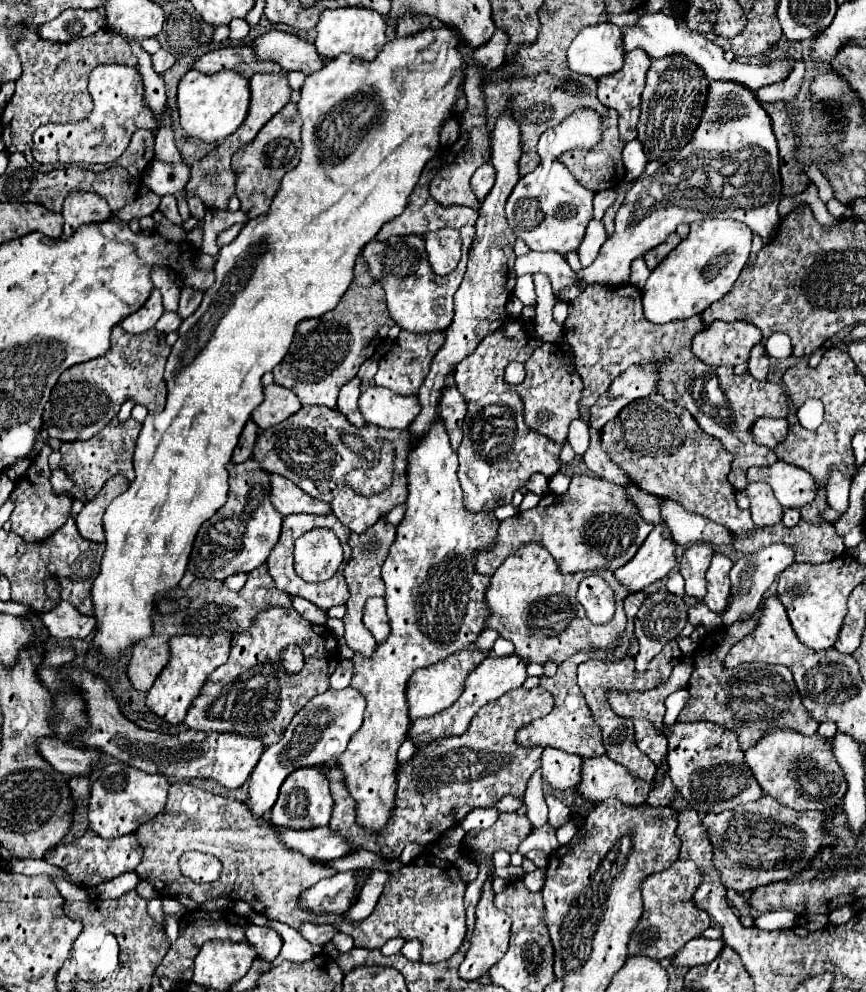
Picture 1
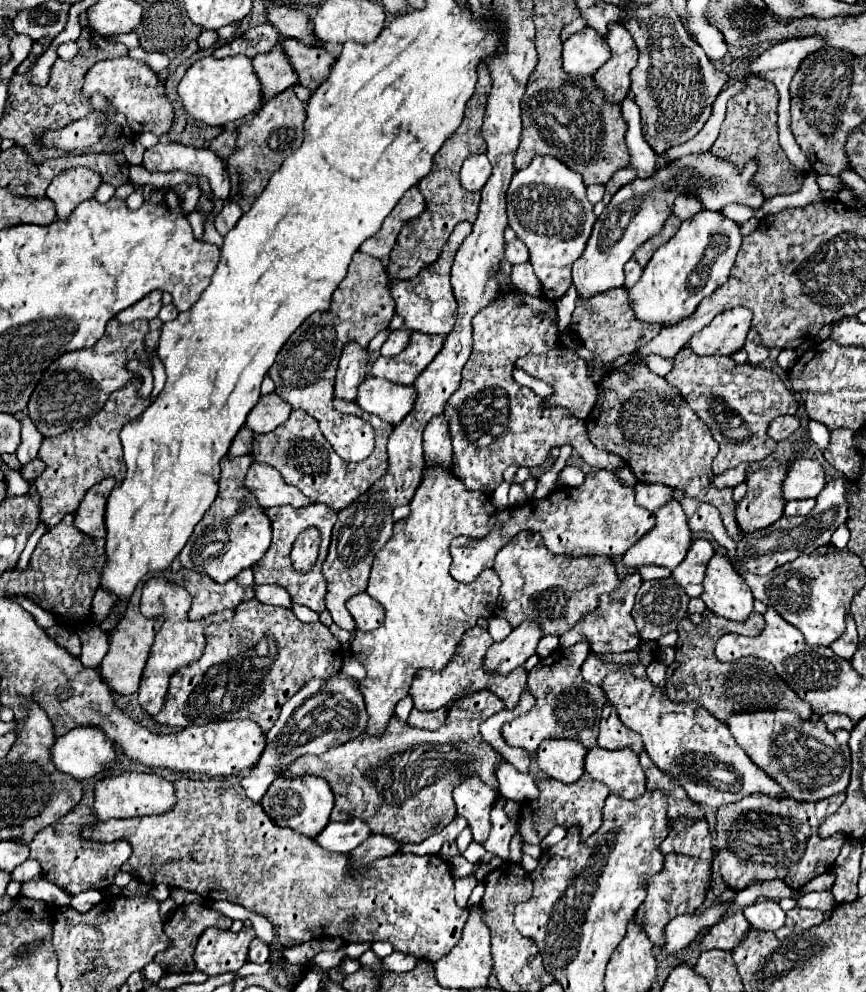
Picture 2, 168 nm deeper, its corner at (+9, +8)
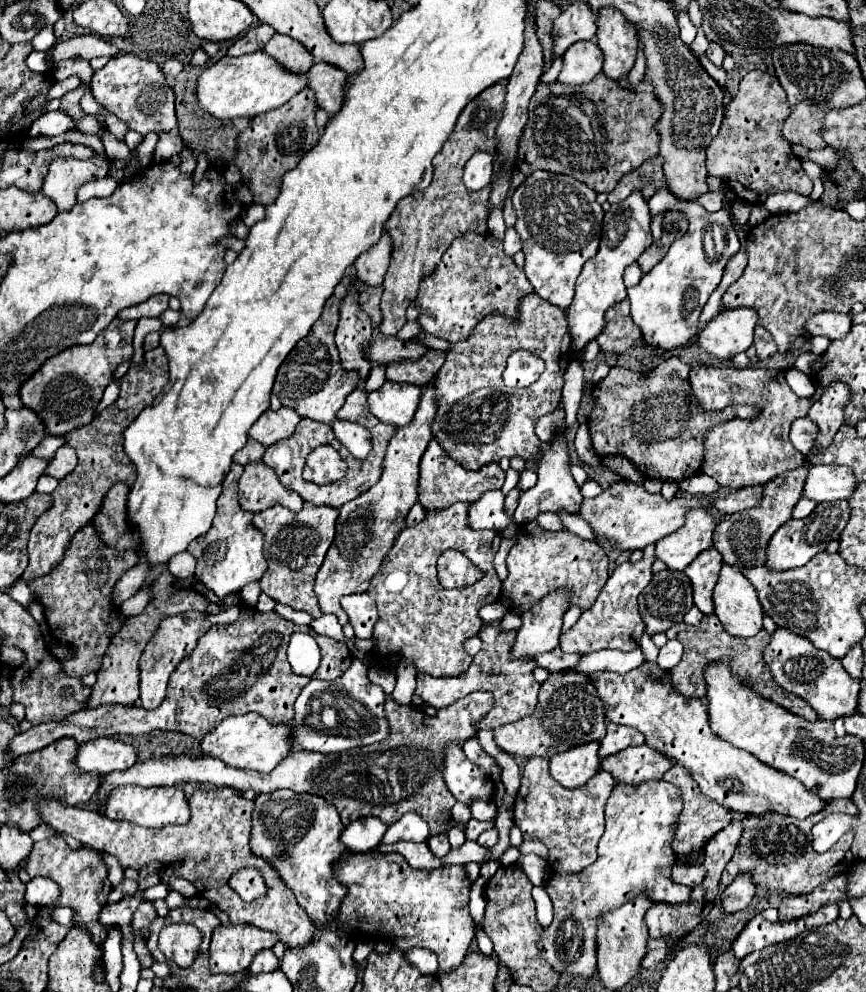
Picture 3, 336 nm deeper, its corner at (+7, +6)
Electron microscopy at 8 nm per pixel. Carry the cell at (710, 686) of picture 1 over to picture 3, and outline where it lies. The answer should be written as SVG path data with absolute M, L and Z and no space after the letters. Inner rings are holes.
M707 614L707 616L701 618L701 622L697 626L689 626L689 624L673 626L671 630L667 630L667 638L679 640L683 644L683 648L685 648L685 654L683 654L681 662L671 670L671 684L673 684L673 688L681 696L687 696L687 698L705 698L707 684L705 684L703 672L705 672L705 668L709 664L723 662L723 664L729 664L733 676L737 676L743 684L749 684L759 696L769 698L771 702L787 708L789 712L793 712L797 716L803 716L803 718L807 718L811 722L817 720L817 712L803 698L799 698L799 696L783 690L773 680L767 664L763 662L763 650L769 644L769 638L771 638L771 634L765 628L761 632L757 632L755 636L751 636L751 638L737 638L737 636L727 634L727 630L721 626L721 622L719 622L719 618L715 614Z

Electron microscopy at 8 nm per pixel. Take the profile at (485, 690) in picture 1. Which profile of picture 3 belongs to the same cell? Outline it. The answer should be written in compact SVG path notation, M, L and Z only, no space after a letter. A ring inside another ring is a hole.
M569 590L549 594L543 602L535 604L521 618L523 624L517 630L515 644L511 648L513 658L535 658L537 654L549 652L559 644L563 614L567 612Z

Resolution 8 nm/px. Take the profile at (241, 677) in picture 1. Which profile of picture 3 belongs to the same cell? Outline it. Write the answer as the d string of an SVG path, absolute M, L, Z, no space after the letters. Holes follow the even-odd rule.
M243 606L239 618L233 624L217 624L211 626L211 630L207 630L195 650L175 668L175 674L171 674L169 678L169 686L167 686L167 696L163 700L163 704L155 710L143 710L137 706L121 706L121 704L109 704L109 706L97 706L97 708L83 708L79 712L75 712L71 718L67 718L67 722L51 722L51 724L39 724L29 728L27 732L17 734L9 746L7 746L7 754L11 758L17 758L21 754L29 754L35 750L41 750L43 746L71 736L77 742L87 742L91 738L97 736L119 736L119 734L147 734L153 730L175 730L175 732L183 732L183 734L191 734L193 738L203 738L203 734L211 732L217 728L217 724L227 718L227 716L235 716L235 714L247 714L247 712L257 712L263 718L267 718L273 724L287 724L291 720L293 714L293 702L299 696L299 690L309 682L307 676L297 676L287 660L287 644L293 632L307 632L311 634L319 648L321 648L321 666L317 668L317 678L321 680L331 680L331 678L339 678L339 674L343 674L347 670L347 666L351 664L351 654L345 642L337 642L335 638L329 636L319 636L315 634L315 630L311 626L297 626L285 618L281 618L279 614L275 614L275 610L271 612L259 612L257 608L251 606Z

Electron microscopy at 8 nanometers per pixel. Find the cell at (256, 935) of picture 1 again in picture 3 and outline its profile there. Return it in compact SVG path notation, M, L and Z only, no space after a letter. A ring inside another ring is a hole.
M267 948L267 950L261 950L255 958L253 958L253 964L249 966L249 972L253 972L253 974L259 974L259 972L271 972L271 970L275 970L277 968L277 958L275 958L275 954Z

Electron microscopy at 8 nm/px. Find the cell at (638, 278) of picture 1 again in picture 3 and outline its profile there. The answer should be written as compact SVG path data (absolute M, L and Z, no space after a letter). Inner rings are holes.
M631 264L631 266L625 270L625 286L627 286L627 288L631 288L631 286L639 284L641 276L643 276L641 268L639 268L637 264Z

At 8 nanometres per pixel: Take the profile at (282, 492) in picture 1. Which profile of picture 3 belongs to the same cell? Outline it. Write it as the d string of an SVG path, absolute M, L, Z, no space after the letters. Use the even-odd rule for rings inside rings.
M263 462L247 464L243 476L239 478L239 502L249 512L261 512L275 504L281 504L293 512L303 508L303 498L293 490L287 490L273 468Z

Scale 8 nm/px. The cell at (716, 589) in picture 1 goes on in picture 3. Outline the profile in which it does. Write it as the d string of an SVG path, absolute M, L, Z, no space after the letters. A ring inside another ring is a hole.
M723 562L713 590L715 614L733 636L755 636L763 628L763 608L753 584L733 566Z

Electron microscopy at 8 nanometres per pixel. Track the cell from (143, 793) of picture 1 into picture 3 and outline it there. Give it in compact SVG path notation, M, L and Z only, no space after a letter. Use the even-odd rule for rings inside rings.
M117 786L107 796L107 804L103 814L111 820L127 820L147 828L163 828L167 824L183 824L189 822L189 806L185 794L179 786L159 786L159 788L143 788L143 786Z

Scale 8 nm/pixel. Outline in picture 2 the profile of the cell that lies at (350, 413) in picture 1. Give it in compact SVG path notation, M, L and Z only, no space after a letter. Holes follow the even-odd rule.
M349 342L339 358L337 378L335 378L335 396L343 400L355 400L361 380L367 376L369 352L357 342Z

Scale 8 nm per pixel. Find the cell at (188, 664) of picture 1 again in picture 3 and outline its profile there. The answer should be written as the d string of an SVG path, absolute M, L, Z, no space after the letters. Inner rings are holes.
M233 604L227 610L223 610L221 614L217 614L217 616L215 614L207 616L203 612L191 610L191 612L185 612L185 614L163 618L159 630L147 642L147 646L143 650L143 656L139 660L139 664L141 664L141 706L145 710L157 708L165 698L165 690L167 690L167 682L169 682L171 672L177 668L177 664L183 658L187 658L193 652L193 648L197 646L199 636L205 634L213 624L232 624L237 620L237 616L239 616L239 606Z

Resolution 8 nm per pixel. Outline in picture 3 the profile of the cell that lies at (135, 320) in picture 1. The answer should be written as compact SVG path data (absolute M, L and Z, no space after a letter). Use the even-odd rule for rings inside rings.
M159 294L159 296L153 296L153 298L145 300L143 304L137 304L137 306L133 306L133 308L121 310L121 312L119 312L119 318L123 318L123 320L157 318L157 316L161 316L161 314L167 310L167 302L169 302L169 296L167 296L167 294Z

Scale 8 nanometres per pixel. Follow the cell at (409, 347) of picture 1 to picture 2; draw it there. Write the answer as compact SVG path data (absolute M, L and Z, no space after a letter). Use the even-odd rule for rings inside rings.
M413 332L411 344L399 356L393 358L379 356L371 366L371 374L377 378L391 380L395 384L413 384L415 378L425 370L425 366L433 362L437 352L441 352L443 340L445 338L437 334L431 336Z

